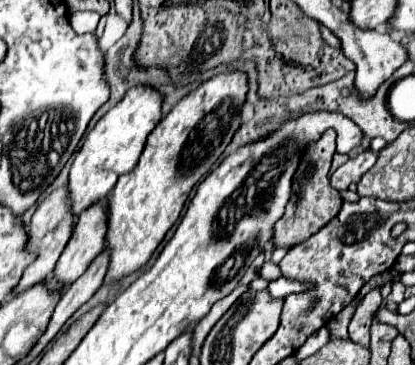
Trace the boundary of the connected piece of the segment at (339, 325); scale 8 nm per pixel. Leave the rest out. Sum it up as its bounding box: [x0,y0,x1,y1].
[328,302,356,338]

